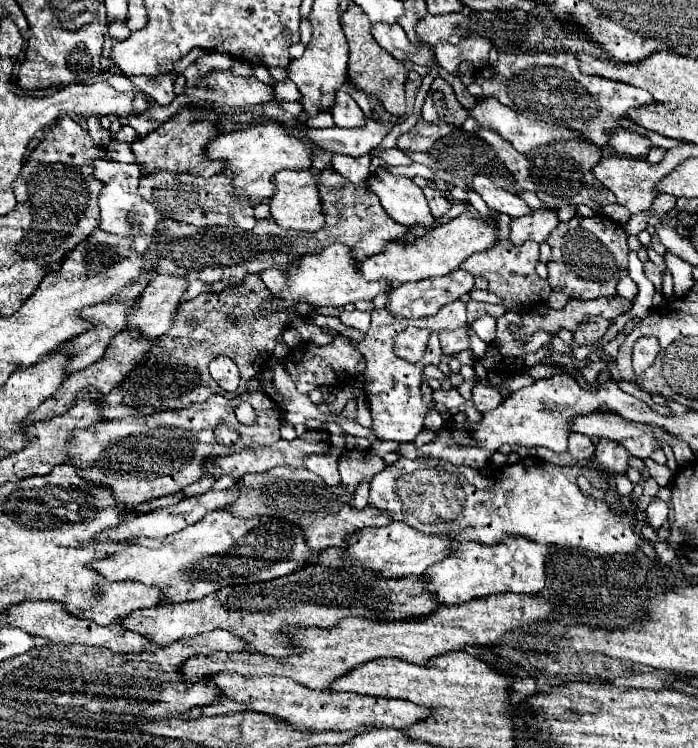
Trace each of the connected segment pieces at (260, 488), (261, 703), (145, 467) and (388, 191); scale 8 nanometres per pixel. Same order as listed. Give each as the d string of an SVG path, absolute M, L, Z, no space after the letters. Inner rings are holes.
M349 449L339 459L339 485L327 485L319 475L307 471L307 469L287 469L287 467L275 467L267 473L255 473L241 477L243 485L251 485L251 493L247 493L251 499L235 501L235 505L229 505L227 509L233 509L239 517L251 517L251 515L269 515L269 517L283 517L293 523L299 523L299 527L305 531L307 543L311 543L313 551L319 553L325 547L333 545L347 545L347 537L365 529L365 527L383 527L393 523L393 517L389 513L383 513L377 507L367 505L365 509L355 509L351 505L351 499L355 495L355 489L361 481L371 481L375 473L379 473L385 467L385 461L375 455L371 449Z
M215 673L211 675L211 681L215 681L221 689L223 695L233 697L235 701L243 701L251 705L251 711L257 713L267 713L267 715L277 715L283 717L287 721L291 721L291 725L295 725L297 729L315 729L315 731L349 731L349 729L357 729L359 725L373 725L373 727L399 727L405 729L409 725L415 725L423 719L427 719L431 715L433 709L429 707L421 707L417 703L405 701L405 699L387 699L387 697L371 697L371 695L359 695L359 693L337 693L331 689L325 691L315 691L309 689L289 677L279 677L279 675L263 675L263 677L245 677L239 673Z
M243 393L239 399L249 401L257 413L257 423L253 425L253 431L241 431L241 423L235 419L237 397L225 399L223 395L211 395L207 401L187 409L103 421L103 425L79 429L79 433L75 433L75 449L71 449L75 457L71 457L69 463L79 469L79 475L83 479L103 483L113 489L115 501L119 501L119 505L143 503L147 499L177 493L187 485L197 483L205 475L207 459L231 455L239 449L249 447L253 441L259 441L259 445L271 445L281 439L279 427L283 423L283 413L269 395ZM219 425L235 429L239 433L239 443L229 447L219 445L213 435L213 429Z
M377 167L377 171L375 171L375 175L371 175L369 179L367 179L367 189L371 191L371 193L375 193L377 197L379 197L379 201L381 201L381 207L387 211L387 215L393 219L393 221L397 221L397 223L401 223L401 225L431 225L433 223L433 215L431 215L431 211L429 211L429 207L427 207L427 201L425 201L425 197L423 197L423 191L421 191L421 187L417 187L411 179L407 179L407 177L395 177L395 175L391 175L387 169L383 169L383 167Z

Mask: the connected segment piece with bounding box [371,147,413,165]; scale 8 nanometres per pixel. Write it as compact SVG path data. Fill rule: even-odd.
M385 149L385 151L379 151L379 153L375 153L375 151L371 151L371 155L377 155L377 157L381 157L387 165L411 165L413 163L413 159L411 157L407 157L403 151L399 151L399 149Z

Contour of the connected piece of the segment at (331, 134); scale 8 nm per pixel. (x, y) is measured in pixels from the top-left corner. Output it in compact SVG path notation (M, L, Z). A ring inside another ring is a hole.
M367 119L363 127L355 127L355 129L341 129L341 127L309 129L307 127L307 137L319 143L323 149L329 149L331 153L361 157L369 153L373 147L377 147L393 127L395 123L387 123L381 119Z

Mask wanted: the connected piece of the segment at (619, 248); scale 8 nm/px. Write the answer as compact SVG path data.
M605 215L573 217L571 221L565 221L559 225L559 229L555 229L547 243L553 251L553 257L547 263L547 281L555 291L561 291L573 299L589 301L597 297L615 297L619 279L629 273L627 233L619 223L611 221Z

